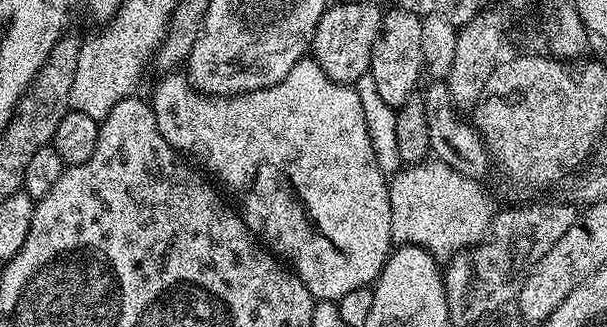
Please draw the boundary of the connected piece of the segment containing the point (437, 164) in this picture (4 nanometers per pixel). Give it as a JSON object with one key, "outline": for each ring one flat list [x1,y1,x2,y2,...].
{"outline":[[435,157,401,168,389,178,388,185,392,239,426,249,440,261,451,259,466,247,475,247,487,238,494,214,480,186,479,180,466,177]]}

